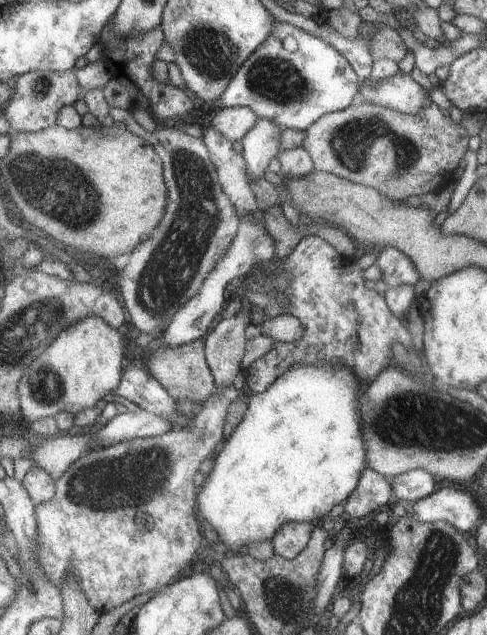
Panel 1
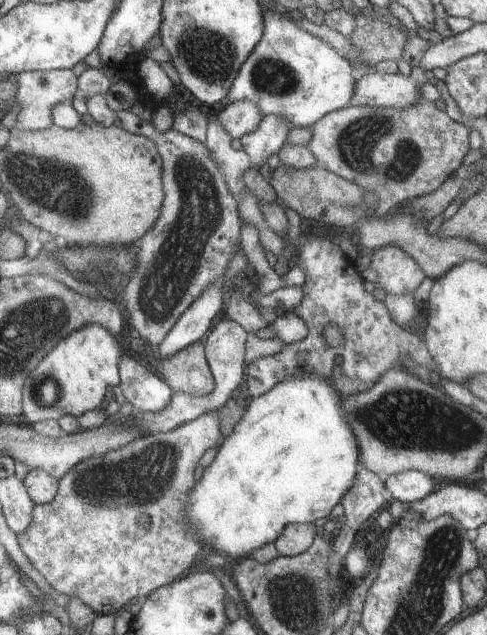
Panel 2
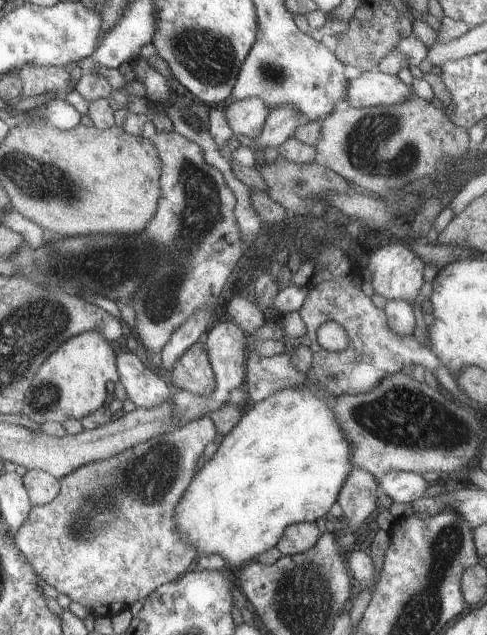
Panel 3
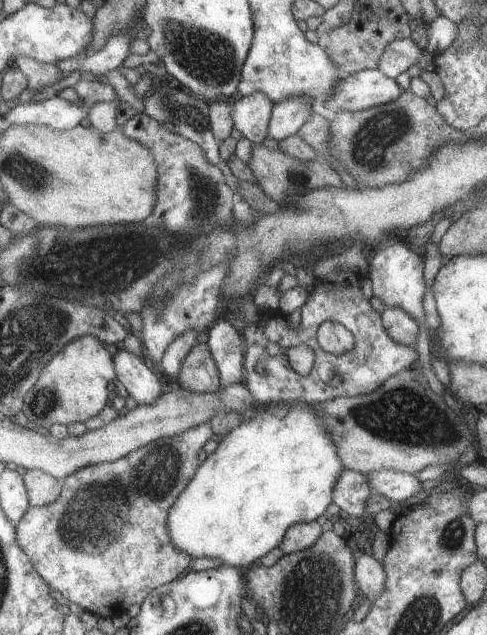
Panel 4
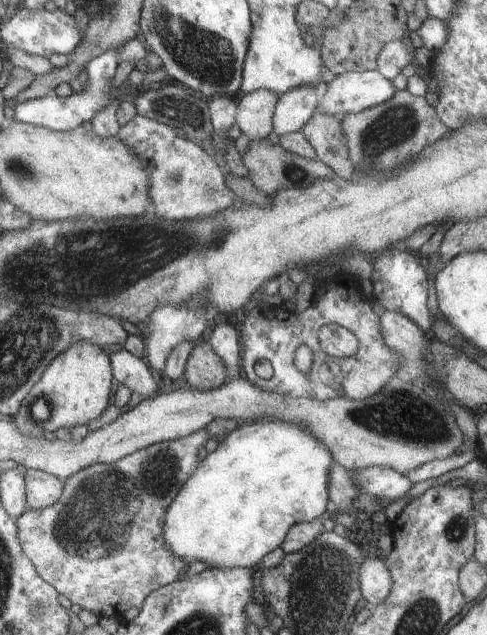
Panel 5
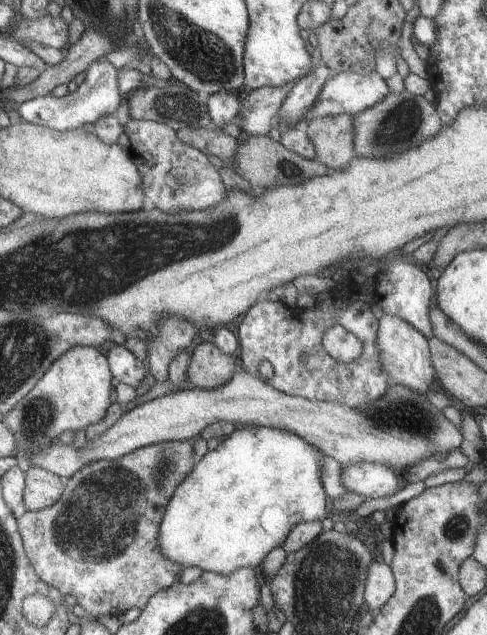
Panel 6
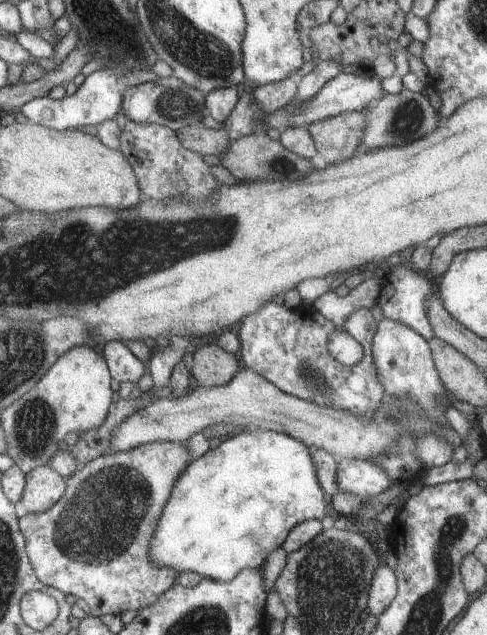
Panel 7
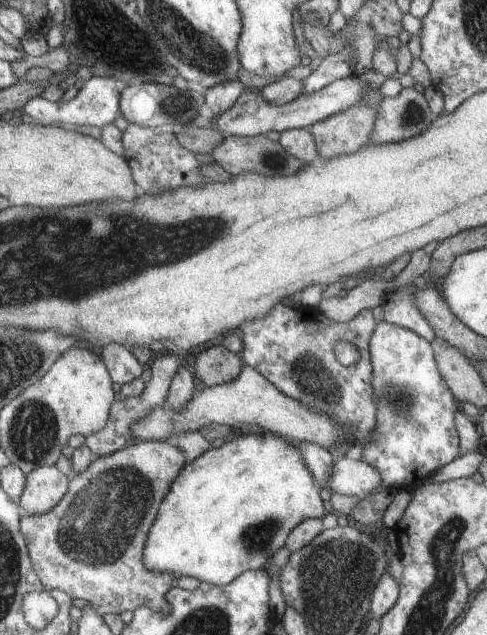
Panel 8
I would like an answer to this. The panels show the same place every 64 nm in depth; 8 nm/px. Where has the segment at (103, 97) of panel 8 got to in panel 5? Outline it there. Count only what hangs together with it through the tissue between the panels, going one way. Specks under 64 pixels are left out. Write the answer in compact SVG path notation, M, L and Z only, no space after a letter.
M120 47L109 50L93 58L85 66L85 69L88 70L88 80L86 80L80 92L74 92L72 95L64 98L50 96L22 101L21 103L11 103L15 109L14 120L62 132L74 130L74 128L84 124L84 122L90 122L98 114L98 111L107 107L113 100L116 100L111 97L111 91L114 88L112 84L116 83L113 78L116 76L116 68L119 65L117 56L119 49Z

